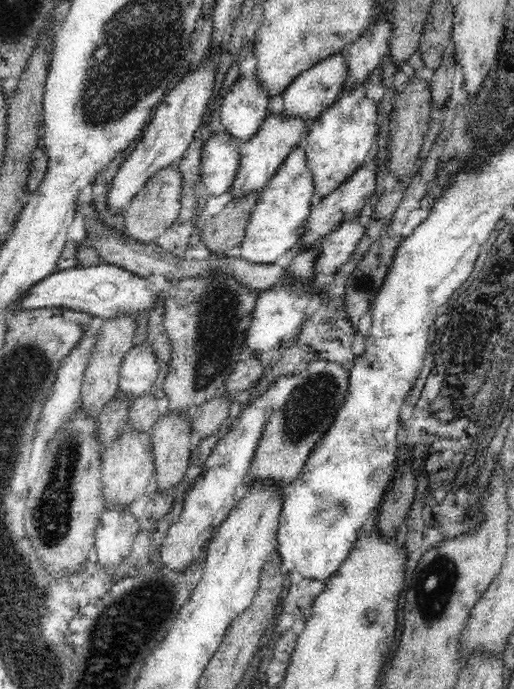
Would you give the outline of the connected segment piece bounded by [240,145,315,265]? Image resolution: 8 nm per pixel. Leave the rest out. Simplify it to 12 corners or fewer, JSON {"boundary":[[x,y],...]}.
{"boundary":[[295,146],[260,193],[240,256],[271,265],[296,247],[314,194]]}

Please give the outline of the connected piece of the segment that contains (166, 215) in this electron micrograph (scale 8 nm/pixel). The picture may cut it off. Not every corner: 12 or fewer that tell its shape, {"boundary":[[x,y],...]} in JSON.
{"boundary":[[180,166],[132,197],[124,236],[150,244],[178,218]]}

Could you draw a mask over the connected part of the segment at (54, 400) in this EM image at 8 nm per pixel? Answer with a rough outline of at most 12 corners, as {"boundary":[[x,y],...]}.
{"boundary":[[96,335],[80,337],[62,359],[36,424],[46,442],[80,399]]}

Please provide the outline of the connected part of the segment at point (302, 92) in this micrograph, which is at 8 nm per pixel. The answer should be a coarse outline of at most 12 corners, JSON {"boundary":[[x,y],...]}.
{"boundary":[[330,54],[279,94],[284,115],[315,121],[336,102],[348,59]]}

